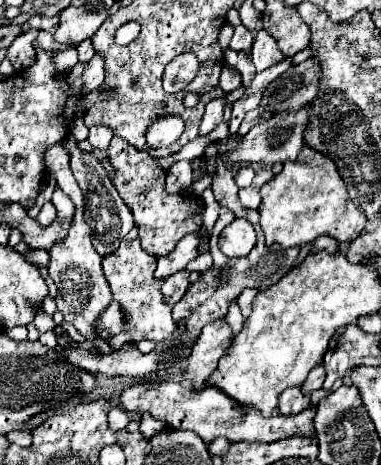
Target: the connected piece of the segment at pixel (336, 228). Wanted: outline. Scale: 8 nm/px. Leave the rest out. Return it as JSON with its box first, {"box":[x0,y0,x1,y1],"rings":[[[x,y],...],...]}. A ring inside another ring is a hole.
{"box":[259,145,365,249],"rings":[[[305,145],[295,161],[287,161],[283,171],[261,187],[259,225],[265,243],[279,243],[283,249],[313,243],[321,235],[329,235],[339,243],[351,243],[365,227],[365,215],[349,199],[347,185],[341,179],[333,159]]]}

